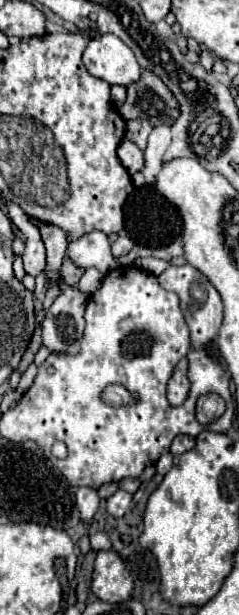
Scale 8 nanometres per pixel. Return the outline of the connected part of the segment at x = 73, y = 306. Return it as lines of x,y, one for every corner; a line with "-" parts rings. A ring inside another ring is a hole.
61,280
59,288
63,290
63,294
51,304
43,320
43,346
51,354
75,356
81,350
87,296

